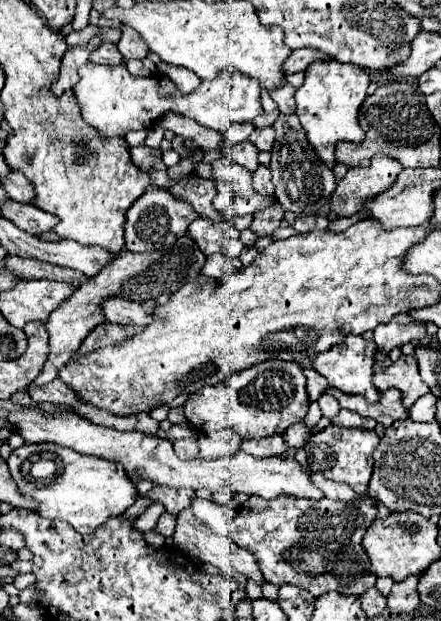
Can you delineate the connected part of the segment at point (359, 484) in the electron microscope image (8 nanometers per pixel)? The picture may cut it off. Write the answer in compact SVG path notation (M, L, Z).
M328 426L322 432L314 434L310 442L304 446L308 454L308 468L312 472L322 472L324 478L334 482L346 482L350 484L358 494L366 494L370 476L372 476L372 452L378 446L380 438L374 430L364 428L340 428L340 426Z

